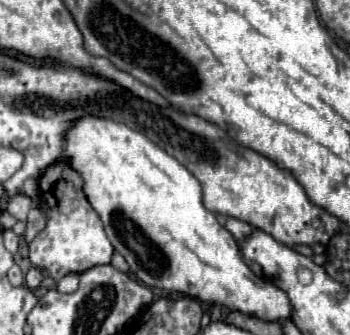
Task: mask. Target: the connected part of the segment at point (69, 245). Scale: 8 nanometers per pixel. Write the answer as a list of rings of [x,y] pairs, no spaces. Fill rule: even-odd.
[[[66,159],[52,163],[38,179],[38,185],[52,183],[54,207],[46,207],[46,227],[28,245],[28,259],[34,267],[44,269],[54,281],[60,281],[68,273],[82,273],[94,265],[106,265],[112,259],[114,247],[104,233],[100,215],[92,209],[84,195],[84,179],[70,167]]]

